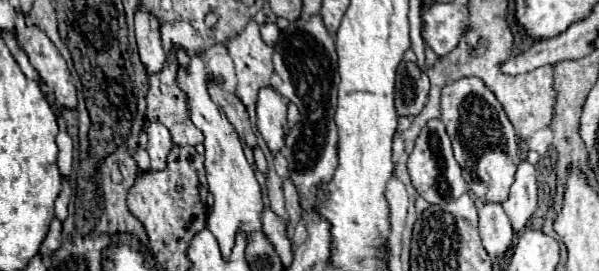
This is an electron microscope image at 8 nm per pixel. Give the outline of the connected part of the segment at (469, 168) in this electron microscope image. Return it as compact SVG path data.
M459 78L453 84L447 84L441 92L441 120L445 122L447 134L453 144L455 160L463 168L463 176L471 188L471 192L477 196L479 202L503 202L505 194L509 194L509 186L513 184L515 170L517 170L517 134L513 124L509 122L501 102L495 98L495 94L487 88L487 84L481 78Z

